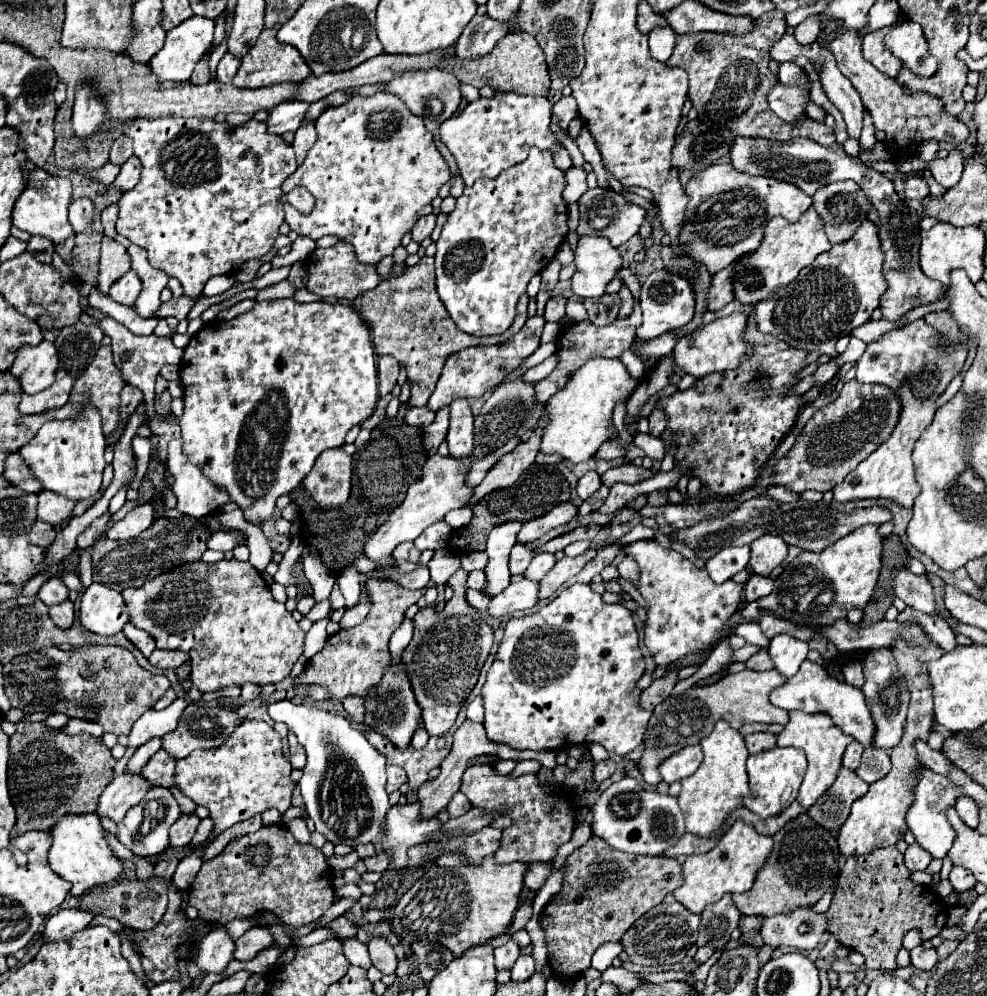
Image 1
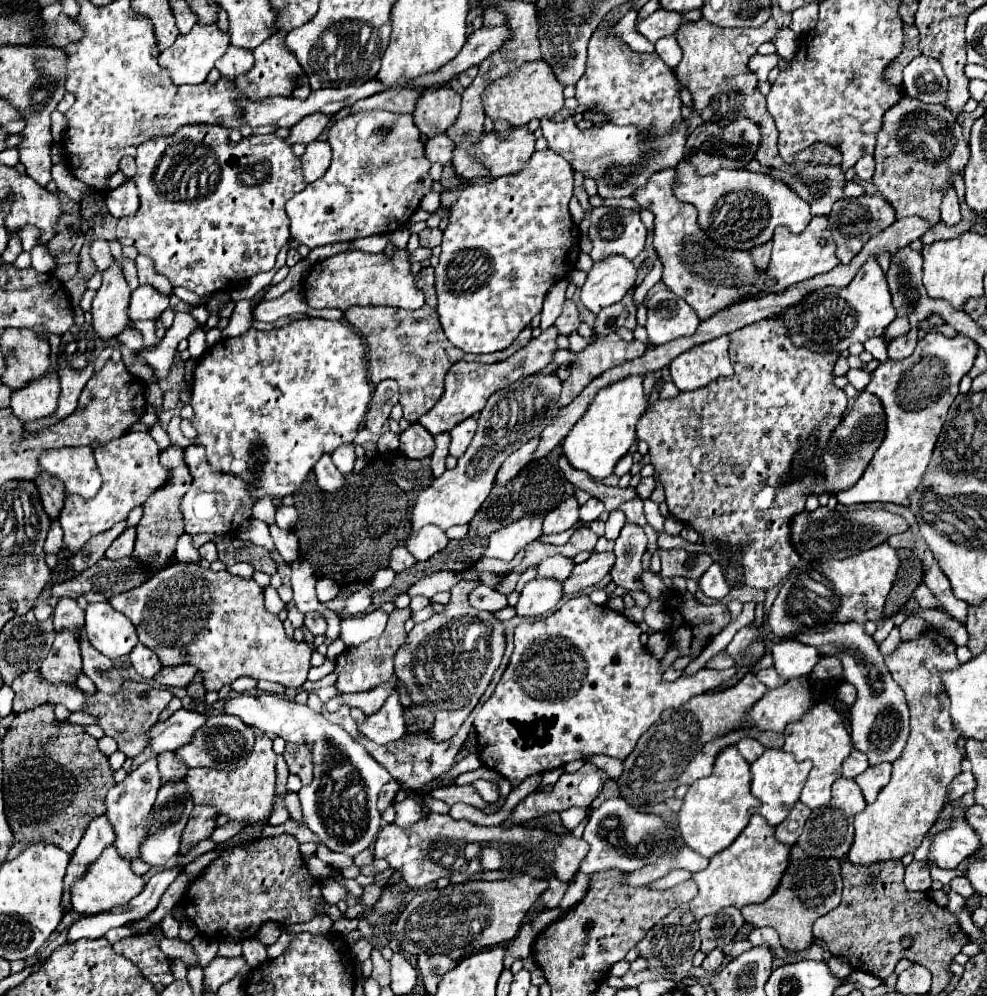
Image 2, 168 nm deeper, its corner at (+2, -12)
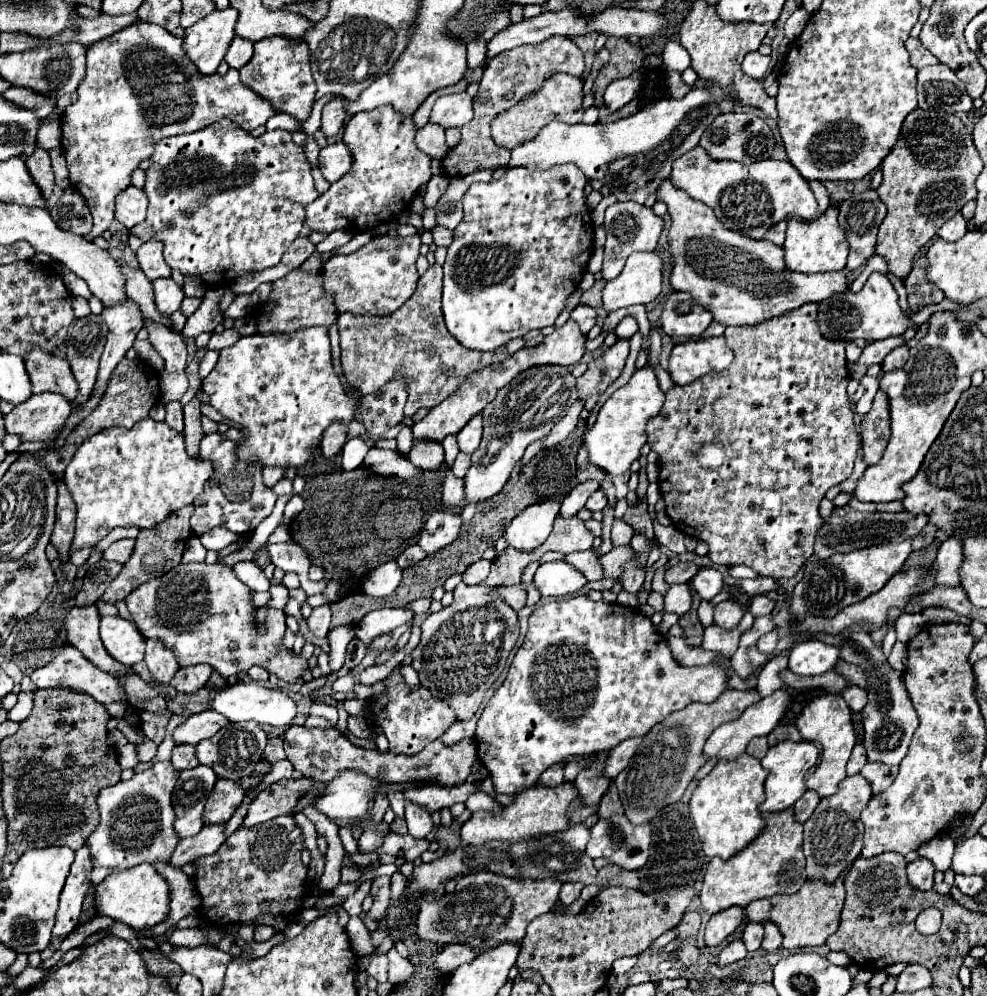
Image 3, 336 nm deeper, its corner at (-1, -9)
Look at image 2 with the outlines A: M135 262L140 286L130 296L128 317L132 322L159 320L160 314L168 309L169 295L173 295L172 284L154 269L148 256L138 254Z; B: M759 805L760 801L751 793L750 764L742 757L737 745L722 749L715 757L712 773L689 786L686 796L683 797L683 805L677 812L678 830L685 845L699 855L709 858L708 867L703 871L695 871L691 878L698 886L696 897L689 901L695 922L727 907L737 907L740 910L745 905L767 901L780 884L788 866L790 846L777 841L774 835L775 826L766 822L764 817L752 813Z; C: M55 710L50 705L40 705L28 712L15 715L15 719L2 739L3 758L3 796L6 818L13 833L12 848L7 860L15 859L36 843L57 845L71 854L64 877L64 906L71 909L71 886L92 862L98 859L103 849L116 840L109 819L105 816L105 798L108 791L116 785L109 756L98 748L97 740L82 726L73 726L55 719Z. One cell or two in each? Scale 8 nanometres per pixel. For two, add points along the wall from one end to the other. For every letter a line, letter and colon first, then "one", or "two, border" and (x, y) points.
A: two, border (140, 285), (149, 284), (159, 292), (168, 295)
B: two, border (752, 813), (749, 821), (734, 840), (709, 858)
C: two, border (104, 814), (96, 816), (87, 825), (71, 854)

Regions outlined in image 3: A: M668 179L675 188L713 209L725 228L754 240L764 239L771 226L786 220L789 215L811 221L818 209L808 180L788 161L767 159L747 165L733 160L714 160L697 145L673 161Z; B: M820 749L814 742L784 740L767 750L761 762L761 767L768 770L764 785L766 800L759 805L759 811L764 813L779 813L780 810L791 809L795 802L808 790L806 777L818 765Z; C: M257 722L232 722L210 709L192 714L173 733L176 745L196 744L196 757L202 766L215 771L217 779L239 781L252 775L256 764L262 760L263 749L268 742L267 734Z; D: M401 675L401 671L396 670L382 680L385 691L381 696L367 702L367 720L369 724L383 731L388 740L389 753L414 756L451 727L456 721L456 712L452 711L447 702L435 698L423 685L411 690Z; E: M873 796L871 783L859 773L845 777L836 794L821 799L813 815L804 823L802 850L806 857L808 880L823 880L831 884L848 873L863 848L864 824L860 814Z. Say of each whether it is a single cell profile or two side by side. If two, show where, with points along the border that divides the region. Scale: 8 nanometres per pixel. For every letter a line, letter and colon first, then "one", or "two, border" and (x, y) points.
A: one
B: one
C: two, border (230, 724), (224, 725), (211, 737), (202, 739), (196, 744)
D: one
E: one

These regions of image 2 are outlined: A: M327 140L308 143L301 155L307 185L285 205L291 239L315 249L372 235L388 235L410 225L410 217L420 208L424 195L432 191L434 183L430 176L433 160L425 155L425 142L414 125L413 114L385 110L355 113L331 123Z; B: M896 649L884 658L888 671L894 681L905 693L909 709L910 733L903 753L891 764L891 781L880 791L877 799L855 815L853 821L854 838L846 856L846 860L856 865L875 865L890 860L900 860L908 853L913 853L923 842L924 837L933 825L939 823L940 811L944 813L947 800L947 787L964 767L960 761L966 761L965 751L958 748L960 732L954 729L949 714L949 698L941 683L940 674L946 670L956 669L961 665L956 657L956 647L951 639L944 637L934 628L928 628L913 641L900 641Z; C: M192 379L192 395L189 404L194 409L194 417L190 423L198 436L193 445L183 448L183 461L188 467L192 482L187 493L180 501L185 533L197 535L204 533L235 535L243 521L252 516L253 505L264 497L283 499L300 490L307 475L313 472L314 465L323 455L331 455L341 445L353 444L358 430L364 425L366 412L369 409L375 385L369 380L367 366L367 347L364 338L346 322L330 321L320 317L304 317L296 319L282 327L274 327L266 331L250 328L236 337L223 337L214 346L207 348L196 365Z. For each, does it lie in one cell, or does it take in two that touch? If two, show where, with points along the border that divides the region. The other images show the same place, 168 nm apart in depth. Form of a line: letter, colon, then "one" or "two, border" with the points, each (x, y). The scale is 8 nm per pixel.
A: two, border (327, 141), (331, 149), (330, 162), (323, 173), (314, 180), (307, 182)
B: one
C: two, border (194, 444), (204, 450), (207, 464), (214, 471), (241, 478), (255, 501)

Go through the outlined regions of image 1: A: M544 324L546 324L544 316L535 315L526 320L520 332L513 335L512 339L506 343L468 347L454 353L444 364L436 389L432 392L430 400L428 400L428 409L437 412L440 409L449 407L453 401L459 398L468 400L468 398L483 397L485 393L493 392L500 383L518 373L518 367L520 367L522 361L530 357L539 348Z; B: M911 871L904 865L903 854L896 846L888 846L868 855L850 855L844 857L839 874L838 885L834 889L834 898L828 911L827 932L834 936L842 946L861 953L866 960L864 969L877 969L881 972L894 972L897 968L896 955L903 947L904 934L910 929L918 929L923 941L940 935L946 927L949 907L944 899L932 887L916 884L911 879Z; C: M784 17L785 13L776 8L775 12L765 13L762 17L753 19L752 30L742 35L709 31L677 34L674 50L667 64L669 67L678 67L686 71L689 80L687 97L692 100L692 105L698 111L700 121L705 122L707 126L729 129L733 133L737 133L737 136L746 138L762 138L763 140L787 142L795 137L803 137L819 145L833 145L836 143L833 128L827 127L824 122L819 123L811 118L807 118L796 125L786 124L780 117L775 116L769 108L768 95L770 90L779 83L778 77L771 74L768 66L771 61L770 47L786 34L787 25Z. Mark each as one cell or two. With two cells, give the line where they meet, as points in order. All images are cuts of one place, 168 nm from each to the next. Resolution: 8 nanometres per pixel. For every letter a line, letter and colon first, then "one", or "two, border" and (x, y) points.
A: one
B: one
C: one

